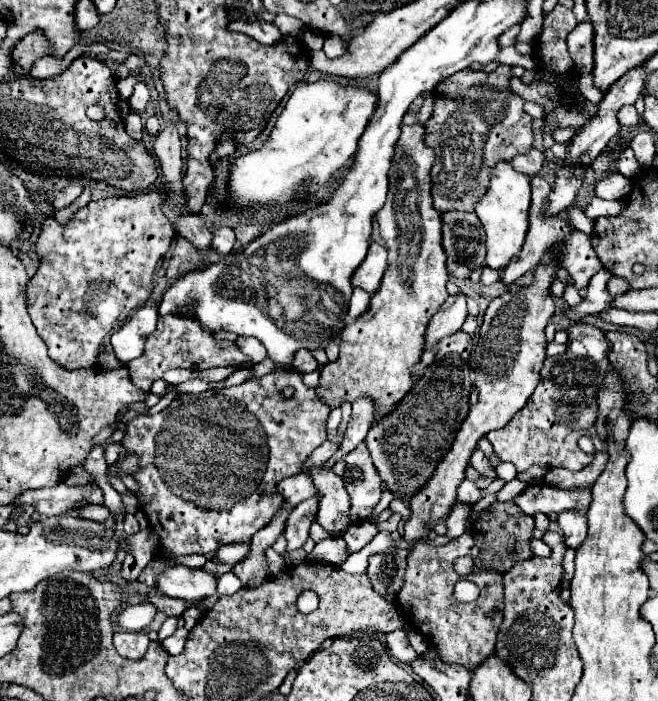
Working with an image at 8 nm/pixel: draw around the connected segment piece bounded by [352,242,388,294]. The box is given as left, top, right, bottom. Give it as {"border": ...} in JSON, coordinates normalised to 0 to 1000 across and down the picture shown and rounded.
{"border":[[[565,345],[553,374],[535,391],[535,408],[547,408],[559,419],[568,419],[568,414],[578,408],[578,399],[587,385],[587,362],[590,362],[590,357],[584,351]]]}

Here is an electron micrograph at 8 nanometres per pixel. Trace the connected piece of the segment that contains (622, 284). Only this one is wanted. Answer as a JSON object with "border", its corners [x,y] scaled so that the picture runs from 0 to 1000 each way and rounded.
{"border":[[[930,394],[930,397],[924,399],[924,417],[927,417],[927,422],[939,422],[939,419],[948,419],[948,417],[954,417],[954,414],[957,414],[954,399],[948,399],[948,397],[942,397],[942,394]]]}

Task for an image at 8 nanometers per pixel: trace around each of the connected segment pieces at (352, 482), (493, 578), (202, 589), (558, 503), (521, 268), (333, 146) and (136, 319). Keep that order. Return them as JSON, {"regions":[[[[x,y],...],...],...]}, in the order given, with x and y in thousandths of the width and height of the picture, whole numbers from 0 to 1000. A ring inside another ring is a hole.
{"regions":[[[[553,633],[541,636],[529,650],[523,650],[526,673],[520,679],[526,702],[532,705],[532,745],[550,745],[565,733],[581,705],[581,685],[562,656]]],[[[702,762],[678,779],[657,779],[644,773],[632,776],[629,785],[620,790],[620,810],[614,819],[614,836],[605,845],[605,859],[614,870],[614,882],[644,907],[653,907],[650,916],[666,924],[678,947],[702,947],[705,953],[720,956],[745,933],[751,933],[754,904],[763,890],[766,836],[763,819],[757,813],[745,813],[736,807],[726,807],[726,813],[714,816],[711,822],[693,819],[687,806],[693,796],[702,793],[714,793],[720,796],[720,802],[729,796],[729,782],[723,779],[714,762]],[[702,825],[733,839],[723,859],[702,862],[690,853],[690,833]]],[[[261,807],[252,810],[237,830],[252,850],[274,856],[310,856],[316,850],[328,850],[331,819],[322,819],[310,810]]],[[[809,690],[781,710],[781,719],[796,733],[848,733],[854,728],[872,728],[878,722],[878,705],[866,699],[848,699],[830,690]]],[[[809,251],[805,254],[805,262],[809,262],[809,294],[805,294],[805,328],[802,328],[802,337],[799,337],[799,345],[793,351],[793,359],[778,371],[778,379],[772,379],[772,385],[763,388],[763,402],[775,405],[775,402],[784,402],[790,394],[796,394],[802,385],[812,385],[821,371],[827,368],[827,359],[833,357],[845,357],[848,359],[848,368],[845,368],[845,377],[848,382],[857,382],[863,385],[863,391],[869,394],[875,411],[884,411],[897,402],[897,397],[915,385],[915,374],[900,351],[900,340],[869,322],[863,322],[863,317],[854,317],[854,308],[851,305],[842,305],[842,308],[830,308],[830,291],[833,291],[833,280],[839,274],[839,265],[821,254],[821,251]]],[[[489,111],[483,117],[474,120],[453,120],[444,131],[444,137],[438,140],[429,163],[419,171],[419,180],[413,183],[407,200],[401,203],[401,208],[395,214],[386,214],[380,220],[362,223],[353,228],[350,234],[350,245],[347,245],[347,282],[334,291],[328,291],[328,305],[362,305],[362,302],[386,302],[395,294],[413,291],[468,291],[468,285],[462,280],[474,280],[477,271],[489,268],[508,245],[514,245],[526,228],[541,217],[544,200],[565,165],[571,154],[571,134],[565,134],[556,126],[547,123],[520,123],[508,114]]],[[[216,437],[204,451],[170,476],[170,494],[182,516],[198,516],[219,502],[219,488],[237,471],[240,442],[237,437]]]]}

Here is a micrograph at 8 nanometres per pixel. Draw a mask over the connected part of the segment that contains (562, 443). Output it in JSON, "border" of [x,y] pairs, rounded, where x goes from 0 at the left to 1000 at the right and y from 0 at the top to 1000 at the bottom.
{"border":[[[872,459],[860,471],[863,471],[863,499],[851,508],[827,514],[821,545],[805,571],[799,573],[796,585],[790,585],[790,591],[784,591],[766,611],[748,613],[739,622],[751,636],[754,650],[766,659],[778,659],[787,673],[796,673],[805,665],[827,665],[827,668],[854,665],[860,670],[891,668],[894,659],[903,656],[903,648],[888,648],[878,639],[878,625],[888,619],[894,619],[903,628],[906,645],[921,645],[921,631],[912,628],[906,608],[894,613],[872,613],[854,605],[851,596],[845,596],[845,582],[851,579],[881,579],[906,571],[912,553],[918,551],[921,531],[927,528],[924,514],[927,494],[912,468]]]}

